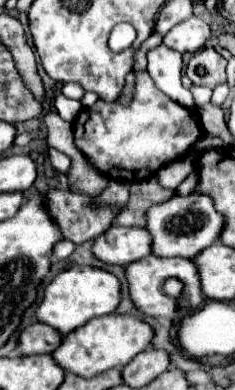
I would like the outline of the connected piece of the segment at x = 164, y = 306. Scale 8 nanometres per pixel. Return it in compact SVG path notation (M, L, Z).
M145 256L137 262L133 262L131 266L127 266L127 280L129 280L129 292L131 292L131 298L135 302L135 306L145 312L147 316L157 316L157 318L173 318L175 312L177 312L177 300L171 298L171 296L165 296L161 290L163 290L163 284L167 278L179 278L185 288L181 292L181 296L185 300L189 300L189 304L193 304L193 310L197 310L205 296L203 296L203 290L201 290L201 280L199 280L199 270L197 270L197 264L189 258L159 258L159 256Z

